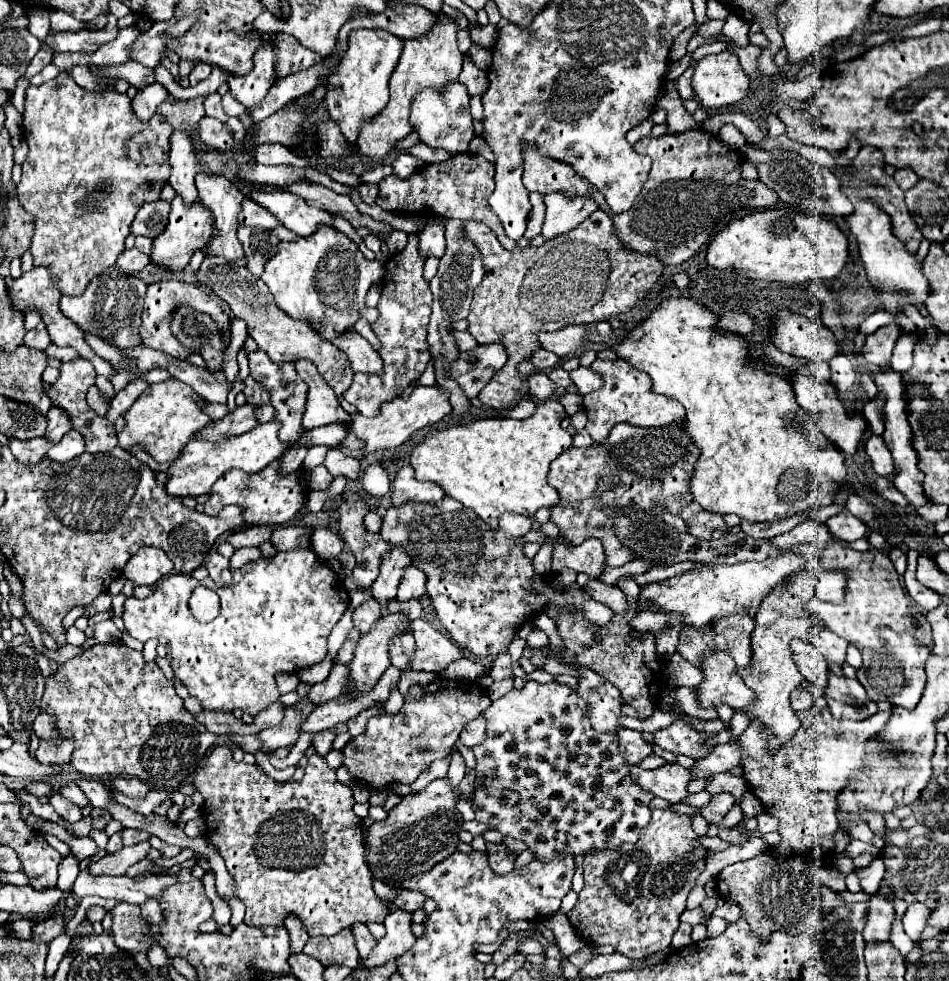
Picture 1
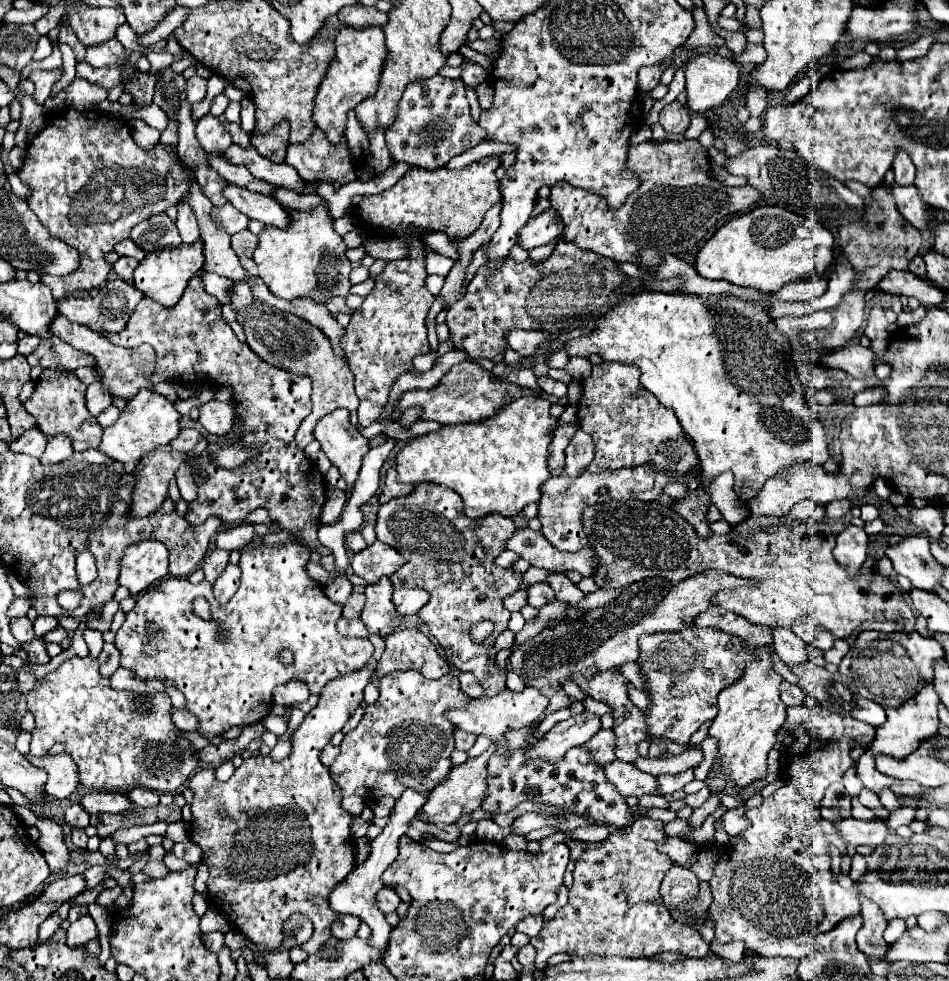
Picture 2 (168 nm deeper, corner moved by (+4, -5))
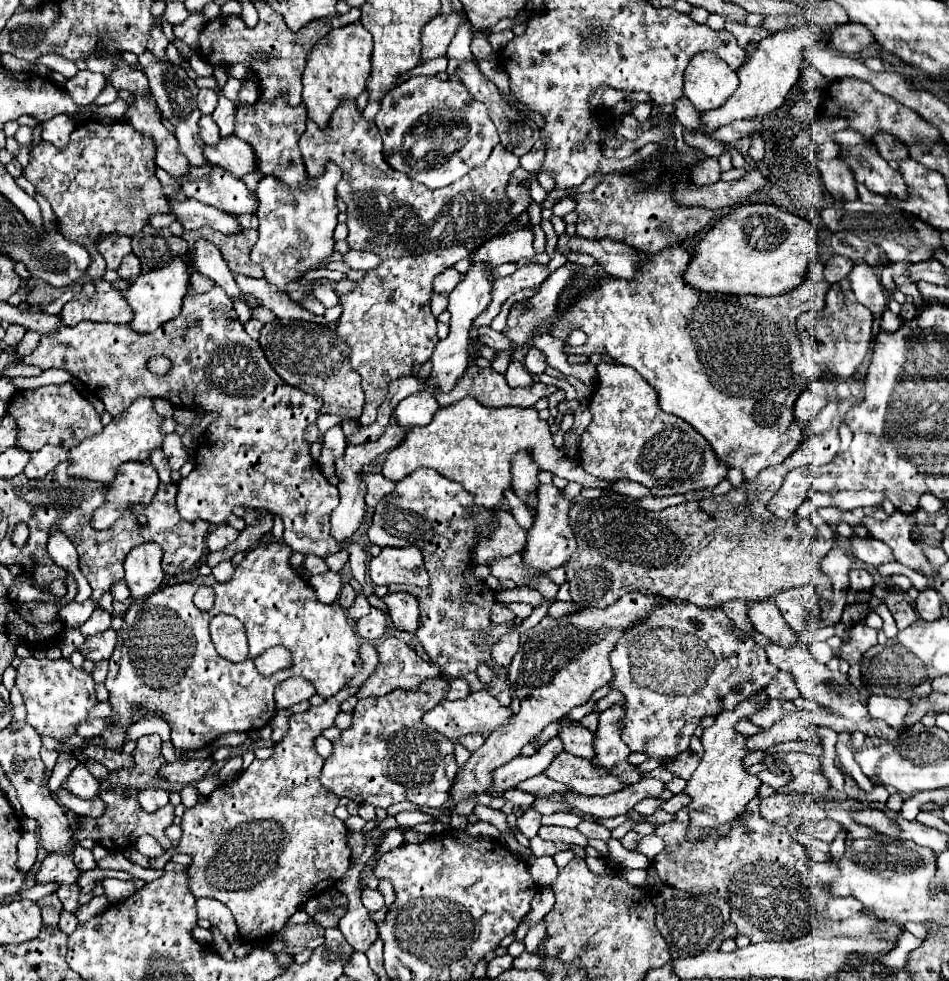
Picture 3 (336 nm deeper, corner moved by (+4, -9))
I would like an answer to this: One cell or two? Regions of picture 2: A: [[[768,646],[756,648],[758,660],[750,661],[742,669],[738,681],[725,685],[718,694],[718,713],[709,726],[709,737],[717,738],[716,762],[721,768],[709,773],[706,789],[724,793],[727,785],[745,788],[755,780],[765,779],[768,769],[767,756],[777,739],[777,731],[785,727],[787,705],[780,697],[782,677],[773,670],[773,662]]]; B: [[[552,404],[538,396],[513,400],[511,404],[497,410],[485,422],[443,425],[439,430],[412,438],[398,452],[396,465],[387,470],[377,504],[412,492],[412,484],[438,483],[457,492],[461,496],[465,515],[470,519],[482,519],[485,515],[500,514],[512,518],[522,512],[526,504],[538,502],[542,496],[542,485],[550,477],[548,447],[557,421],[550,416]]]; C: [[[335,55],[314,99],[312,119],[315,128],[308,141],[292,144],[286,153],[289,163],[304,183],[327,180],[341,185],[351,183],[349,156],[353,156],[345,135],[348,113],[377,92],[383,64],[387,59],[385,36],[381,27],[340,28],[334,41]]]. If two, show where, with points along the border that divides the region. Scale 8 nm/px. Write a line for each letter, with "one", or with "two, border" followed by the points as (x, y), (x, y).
A: one
B: two, border (395, 467), (397, 478), (401, 482), (411, 485)
C: two, border (315, 127), (319, 128), (330, 141), (335, 143), (340, 140), (343, 134)

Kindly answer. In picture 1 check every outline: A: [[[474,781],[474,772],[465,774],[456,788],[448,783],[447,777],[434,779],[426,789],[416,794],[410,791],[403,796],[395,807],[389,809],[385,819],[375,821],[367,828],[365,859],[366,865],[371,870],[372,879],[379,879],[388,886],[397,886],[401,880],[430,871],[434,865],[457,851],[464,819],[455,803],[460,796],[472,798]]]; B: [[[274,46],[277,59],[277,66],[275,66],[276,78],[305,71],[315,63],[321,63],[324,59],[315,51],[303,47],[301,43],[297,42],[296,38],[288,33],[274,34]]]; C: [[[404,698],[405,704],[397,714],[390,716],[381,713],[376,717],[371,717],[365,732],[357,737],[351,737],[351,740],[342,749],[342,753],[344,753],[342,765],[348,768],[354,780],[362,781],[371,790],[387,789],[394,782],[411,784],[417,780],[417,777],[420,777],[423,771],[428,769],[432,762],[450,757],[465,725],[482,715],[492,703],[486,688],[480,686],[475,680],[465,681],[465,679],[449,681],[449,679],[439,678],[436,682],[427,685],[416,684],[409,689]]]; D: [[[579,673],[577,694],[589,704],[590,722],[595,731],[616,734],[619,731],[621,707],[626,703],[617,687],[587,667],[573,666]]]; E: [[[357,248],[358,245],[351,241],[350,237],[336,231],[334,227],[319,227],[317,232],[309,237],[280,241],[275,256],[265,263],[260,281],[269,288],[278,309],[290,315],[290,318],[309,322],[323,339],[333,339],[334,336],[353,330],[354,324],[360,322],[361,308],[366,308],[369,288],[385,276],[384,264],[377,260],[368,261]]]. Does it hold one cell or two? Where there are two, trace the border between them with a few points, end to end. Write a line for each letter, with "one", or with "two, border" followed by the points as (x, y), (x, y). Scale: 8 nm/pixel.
A: one
B: one
C: one
D: one
E: one

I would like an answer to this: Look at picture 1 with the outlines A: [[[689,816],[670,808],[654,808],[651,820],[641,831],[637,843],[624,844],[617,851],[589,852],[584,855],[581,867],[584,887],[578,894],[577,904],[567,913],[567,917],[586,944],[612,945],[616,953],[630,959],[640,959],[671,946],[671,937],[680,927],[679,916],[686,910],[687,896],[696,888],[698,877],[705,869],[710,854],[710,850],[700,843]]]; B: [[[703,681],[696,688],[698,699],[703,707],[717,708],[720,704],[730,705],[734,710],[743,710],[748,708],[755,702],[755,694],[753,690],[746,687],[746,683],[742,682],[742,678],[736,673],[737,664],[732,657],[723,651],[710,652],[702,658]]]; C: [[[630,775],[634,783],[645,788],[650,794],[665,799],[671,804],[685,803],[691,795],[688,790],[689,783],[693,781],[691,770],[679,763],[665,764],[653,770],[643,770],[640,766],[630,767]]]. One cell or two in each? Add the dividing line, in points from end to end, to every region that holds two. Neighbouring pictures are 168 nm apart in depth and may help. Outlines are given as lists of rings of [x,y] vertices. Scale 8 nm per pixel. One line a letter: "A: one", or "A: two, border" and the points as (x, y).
A: one
B: one
C: one

